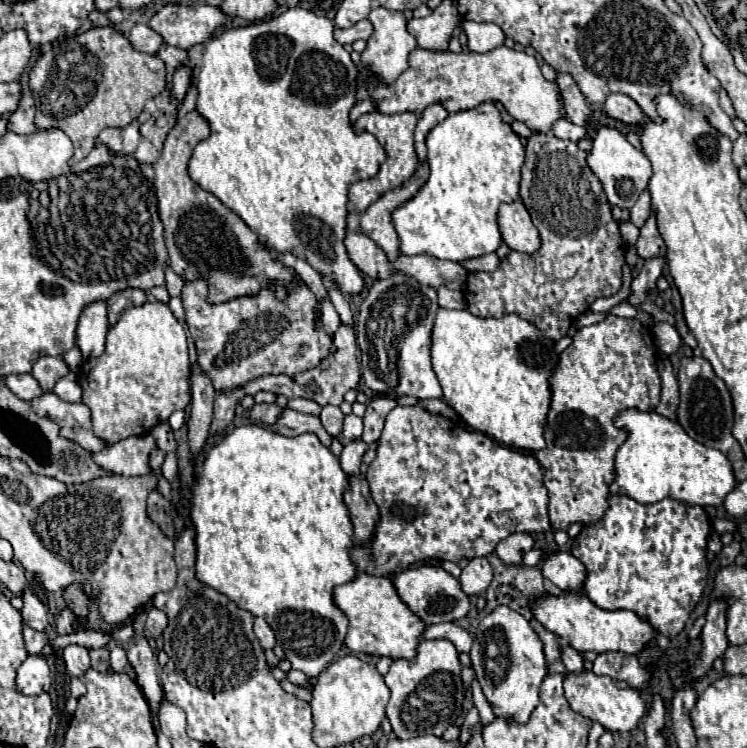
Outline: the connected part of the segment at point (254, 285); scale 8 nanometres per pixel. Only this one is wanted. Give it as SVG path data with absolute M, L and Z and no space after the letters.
M192 110L192 112L178 118L174 128L166 136L160 158L154 162L154 170L156 170L154 182L156 182L158 210L160 210L160 218L164 222L164 238L166 238L166 246L168 246L168 252L170 252L170 266L184 280L206 280L206 284L208 284L208 302L212 302L212 304L228 302L228 300L234 300L234 298L240 298L240 296L256 296L264 288L272 288L278 300L286 300L288 286L292 282L300 282L300 276L292 268L286 268L280 260L276 260L274 250L268 248L256 236L256 232L252 232L244 224L244 220L238 214L234 214L230 208L226 208L214 194L202 190L188 176L188 162L190 162L192 150L196 148L198 142L206 140L208 136L210 136L210 126L208 126L206 118L200 116L196 110Z

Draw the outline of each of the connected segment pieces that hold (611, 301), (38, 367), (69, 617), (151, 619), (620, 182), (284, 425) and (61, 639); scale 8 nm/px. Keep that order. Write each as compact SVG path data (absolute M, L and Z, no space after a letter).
M623 266L622 279L622 288L618 290L618 294L614 294L614 296L610 296L610 298L598 298L598 300L590 306L590 310L592 310L592 312L608 314L608 312L610 312L610 308L614 308L616 304L620 304L620 302L628 300L628 294L630 294L630 280L632 280L632 274L630 274L628 266Z
M42 356L42 358L36 360L36 364L32 368L32 376L38 380L42 390L48 390L48 392L68 372L70 370L68 370L66 362L62 360L62 356Z
M64 608L62 612L58 612L58 616L54 620L56 634L70 634L70 632L74 632L74 620L76 620L76 616L72 614L70 608Z
M152 608L148 612L148 620L146 620L146 638L158 638L162 634L162 630L166 628L166 614L158 608Z
M600 128L598 130L594 144L592 144L592 150L588 154L588 166L600 178L604 192L608 196L608 202L612 206L620 206L620 208L632 208L636 198L648 188L648 182L652 176L652 166L650 166L648 156L642 150L634 148L626 140L626 136L614 128Z
M284 408L280 412L272 430L276 434L282 434L282 436L300 436L304 432L310 432L310 434L316 434L324 446L330 446L330 440L332 440L332 436L324 430L318 416L302 414L302 412L296 412L292 408Z
M79 629L73 634L58 636L52 642L52 646L55 649L64 649L67 645L78 644L87 649L98 649L105 647L110 639L111 636L108 634Z

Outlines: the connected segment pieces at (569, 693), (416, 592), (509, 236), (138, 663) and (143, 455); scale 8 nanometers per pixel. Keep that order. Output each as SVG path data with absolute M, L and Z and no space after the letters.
M582 672L582 674L568 674L564 680L564 692L566 698L572 706L572 710L576 710L578 714L600 722L606 730L610 732L630 732L634 730L642 716L646 714L646 702L642 700L642 696L632 690L632 688L616 688L614 680L608 676L596 676L594 672Z
M420 566L404 570L400 576L394 578L394 586L400 598L410 606L410 610L418 614L426 624L454 622L458 618L464 618L470 608L470 600L462 592L460 582L452 574L448 574L442 566Z
M514 200L510 204L500 206L498 226L504 242L512 250L534 254L540 248L538 228L532 224L532 218L524 208L522 200Z
M142 638L138 640L138 644L132 644L128 650L128 662L134 666L136 670L136 680L152 708L152 712L158 712L160 704L162 704L162 698L164 698L164 692L162 692L162 686L158 682L158 676L156 676L156 662L154 662L154 652L152 648L148 646L148 640Z
M142 434L142 436L132 436L118 444L112 444L100 452L94 452L92 460L100 468L104 468L112 474L144 476L150 472L148 454L154 448L156 448L154 438L150 434Z

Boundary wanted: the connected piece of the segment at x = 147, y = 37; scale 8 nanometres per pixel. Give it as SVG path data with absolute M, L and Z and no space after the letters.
M136 24L130 30L128 38L138 52L146 52L146 54L156 54L164 44L164 38L158 32L154 32L148 24Z

